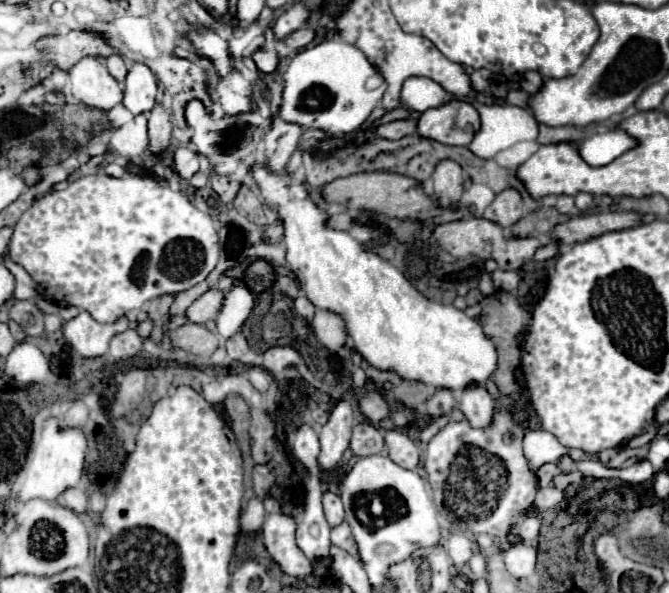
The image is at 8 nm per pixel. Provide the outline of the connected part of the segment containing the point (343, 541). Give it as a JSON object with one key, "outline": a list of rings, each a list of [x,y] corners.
{"outline":[[[347,521],[331,529],[331,543],[345,549],[349,555],[355,555],[355,559],[359,559],[359,549],[355,547],[355,541],[351,539],[351,527],[347,527]]]}

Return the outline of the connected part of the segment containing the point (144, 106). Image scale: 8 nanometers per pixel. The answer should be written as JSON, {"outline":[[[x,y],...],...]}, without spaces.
{"outline":[[[133,63],[125,81],[123,105],[133,113],[149,113],[157,97],[157,79],[153,71],[143,63]]]}

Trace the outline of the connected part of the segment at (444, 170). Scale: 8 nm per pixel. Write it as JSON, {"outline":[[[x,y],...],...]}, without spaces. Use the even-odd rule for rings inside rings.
{"outline":[[[441,159],[433,171],[435,199],[443,207],[455,207],[463,193],[463,169],[451,159]]]}

